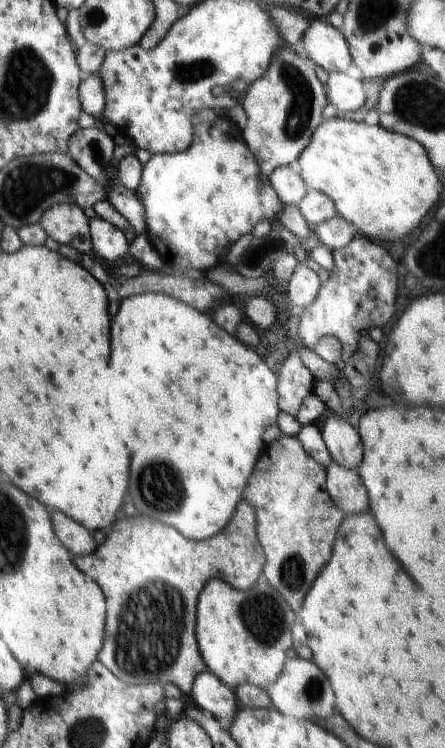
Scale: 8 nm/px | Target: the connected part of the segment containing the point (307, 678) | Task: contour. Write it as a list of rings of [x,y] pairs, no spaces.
[[[287,658],[280,676],[276,682],[268,684],[265,691],[267,692],[273,707],[284,714],[286,717],[293,717],[295,720],[305,720],[318,718],[328,718],[334,712],[334,692],[324,676],[324,672],[308,660],[299,658]]]

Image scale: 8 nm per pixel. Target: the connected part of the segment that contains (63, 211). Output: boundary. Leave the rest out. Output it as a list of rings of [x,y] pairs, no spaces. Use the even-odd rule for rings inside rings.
[[[62,203],[45,210],[40,222],[47,236],[60,245],[74,247],[82,255],[92,256],[89,218],[78,205]]]

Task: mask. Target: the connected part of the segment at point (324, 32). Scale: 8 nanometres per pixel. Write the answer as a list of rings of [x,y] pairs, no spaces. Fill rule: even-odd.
[[[322,18],[310,20],[298,48],[329,74],[346,73],[352,64],[344,35]]]

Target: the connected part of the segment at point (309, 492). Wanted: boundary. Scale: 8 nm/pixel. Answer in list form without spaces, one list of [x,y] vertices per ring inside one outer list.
[[[282,434],[273,442],[265,445],[255,470],[248,480],[243,499],[256,510],[257,536],[266,562],[263,576],[270,586],[274,586],[294,613],[300,610],[304,596],[312,588],[320,570],[328,564],[332,548],[345,515],[333,504],[326,489],[325,469],[313,460],[301,446],[298,438]]]

